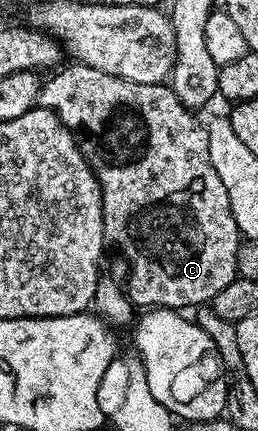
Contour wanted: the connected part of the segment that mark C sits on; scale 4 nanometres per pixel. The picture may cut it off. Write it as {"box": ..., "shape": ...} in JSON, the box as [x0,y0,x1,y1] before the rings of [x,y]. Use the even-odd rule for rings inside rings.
{"box":[38,62,242,310],"shape":[[[75,62],[69,63],[69,68],[61,67],[59,70],[53,71],[49,80],[45,79],[40,88],[40,98],[38,101],[39,107],[48,108],[54,112],[61,120],[61,122],[71,130],[77,130],[81,128],[84,131],[84,136],[88,141],[83,141],[82,151],[88,161],[88,167],[92,169],[93,174],[96,176],[96,181],[100,184],[100,193],[102,194],[102,222],[104,223],[104,238],[109,245],[112,244],[121,252],[122,255],[128,259],[128,284],[126,280],[126,291],[128,293],[129,300],[133,305],[144,307],[144,310],[153,308],[170,308],[173,310],[189,310],[195,309],[197,306],[207,305],[218,294],[218,290],[226,290],[226,286],[230,286],[230,282],[234,282],[238,279],[238,273],[236,267],[238,266],[238,254],[240,253],[240,246],[242,243],[242,237],[240,234],[240,227],[238,222],[234,218],[234,214],[230,210],[230,198],[226,194],[226,186],[222,186],[222,178],[218,178],[218,170],[214,170],[214,166],[210,162],[210,142],[208,141],[208,129],[203,123],[199,124],[196,121],[197,113],[193,109],[188,108],[182,103],[178,97],[172,92],[171,87],[167,83],[162,84],[139,84],[138,82],[130,82],[129,80],[123,80],[122,78],[114,78],[110,74],[102,74],[102,70],[94,70],[90,66],[85,64],[78,64]]]}

